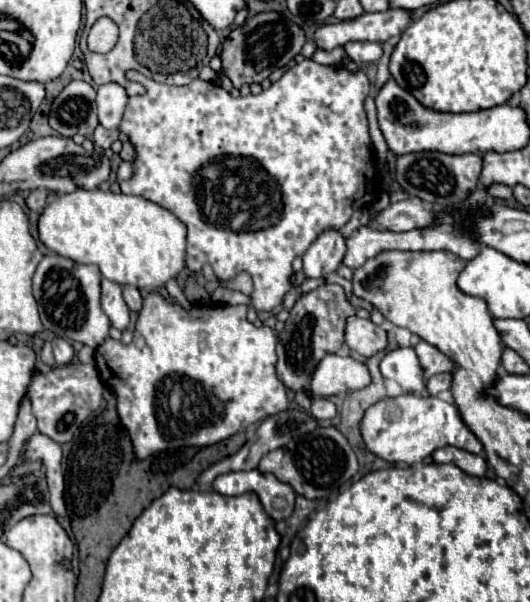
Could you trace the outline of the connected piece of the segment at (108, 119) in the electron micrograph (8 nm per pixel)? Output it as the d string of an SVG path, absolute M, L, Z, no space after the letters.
M107 82L97 86L97 108L99 108L99 124L107 130L119 126L123 110L127 106L127 92L117 82Z

